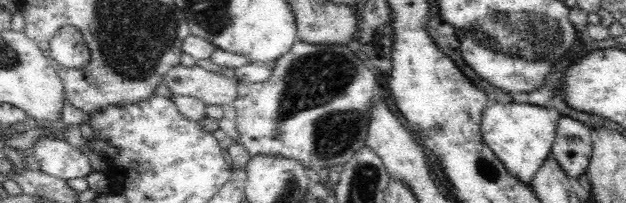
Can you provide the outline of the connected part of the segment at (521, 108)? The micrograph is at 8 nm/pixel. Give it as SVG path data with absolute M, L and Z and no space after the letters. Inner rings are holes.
M495 103L487 106L480 125L482 138L503 167L521 183L530 187L543 161L552 155L551 145L555 141L557 124L553 123L551 111L543 106L523 103Z

